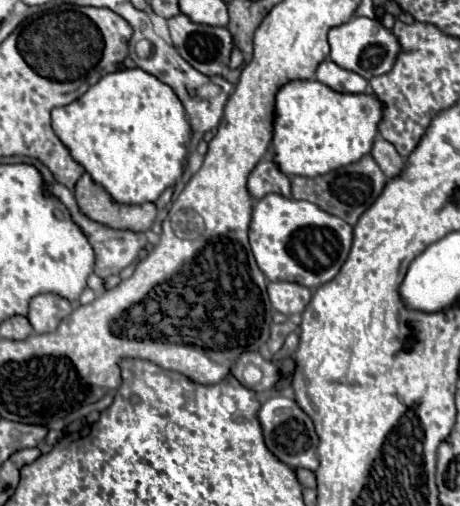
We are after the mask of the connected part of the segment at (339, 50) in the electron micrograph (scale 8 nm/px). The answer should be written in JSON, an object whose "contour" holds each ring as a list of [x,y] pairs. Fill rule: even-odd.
{"contour":[[[354,16],[346,24],[332,28],[328,34],[328,42],[330,42],[330,60],[342,66],[344,70],[362,74],[362,78],[366,80],[390,72],[390,66],[394,64],[394,54],[398,54],[398,42],[394,42],[394,34],[390,34],[390,30],[386,30],[378,20],[370,18]]]}

